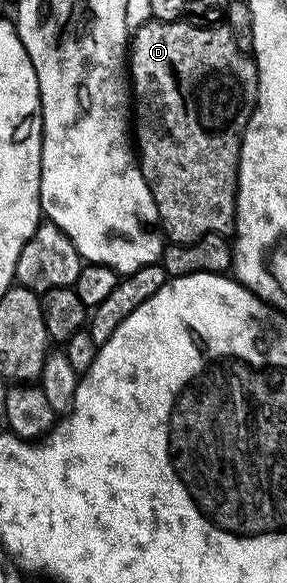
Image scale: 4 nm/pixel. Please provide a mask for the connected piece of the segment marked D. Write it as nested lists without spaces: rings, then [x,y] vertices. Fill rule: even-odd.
[[[151,19],[133,30],[128,45],[136,157],[152,191],[161,228],[176,245],[192,243],[209,233],[230,235],[234,232],[234,216],[238,210],[238,160],[242,133],[258,103],[258,62],[245,48],[242,50],[238,46],[228,26],[226,23],[194,25],[189,19]]]

